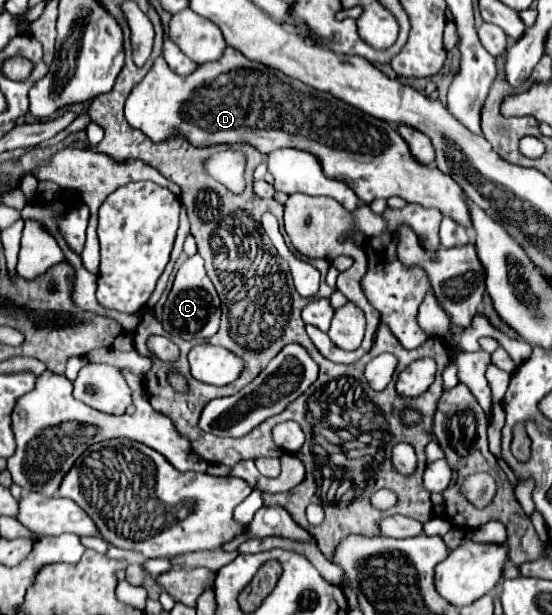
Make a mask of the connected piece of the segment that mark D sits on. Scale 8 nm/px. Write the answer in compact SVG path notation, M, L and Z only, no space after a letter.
M227 48L221 60L201 64L189 76L175 76L159 56L147 76L131 90L125 118L153 142L165 142L179 134L193 146L245 142L261 154L277 148L299 148L317 156L325 176L345 182L365 204L375 198L399 196L423 208L437 208L457 224L471 226L461 186L435 166L419 164L405 140L387 122L249 60L235 48Z

